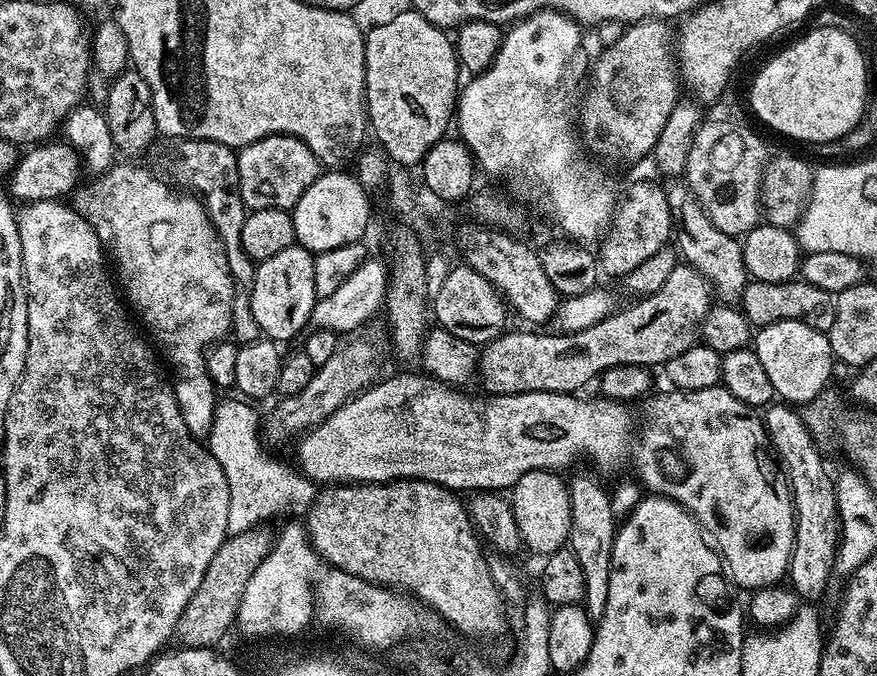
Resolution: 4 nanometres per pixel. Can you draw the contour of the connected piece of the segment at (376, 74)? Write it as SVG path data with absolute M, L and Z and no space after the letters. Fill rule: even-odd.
M414 10L404 14L399 14L398 18L393 18L385 25L378 26L376 29L370 29L366 32L364 42L364 98L368 109L368 123L371 131L376 131L376 136L380 139L383 155L388 155L396 166L415 166L419 165L424 159L424 155L429 152L439 140L445 139L444 132L454 120L454 109L458 103L458 83L456 84L456 72L458 73L458 61L456 59L456 50L449 33L445 29L439 28L437 24L432 24L426 18L422 18Z

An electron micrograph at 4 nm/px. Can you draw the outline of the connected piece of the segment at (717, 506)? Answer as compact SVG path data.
M717 386L706 390L694 390L693 392L672 390L672 400L668 400L668 404L664 404L664 420L656 420L656 424L660 424L660 428L664 428L664 440L660 440L660 444L664 444L664 448L684 448L684 456L688 456L692 469L688 471L688 476L684 476L684 472L660 472L660 464L656 464L656 456L652 456L652 452L648 452L648 448L644 448L644 452L640 452L640 466L644 464L643 483L645 485L648 483L652 487L649 489L653 493L667 496L669 500L674 500L677 504L684 505L695 516L697 524L714 541L714 547L722 557L722 563L727 575L737 589L759 590L779 585L783 581L780 579L783 576L785 579L792 563L792 547L796 541L796 514L792 507L792 493L787 483L782 479L781 473L776 471L777 473L772 472L768 476L767 470L760 465L760 440L762 444L766 436L761 417L748 405L743 404L738 398L734 398L734 394L727 392L723 386Z

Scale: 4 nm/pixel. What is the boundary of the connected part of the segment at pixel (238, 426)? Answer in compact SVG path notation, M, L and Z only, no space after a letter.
M242 398L221 399L215 408L214 422L206 441L208 452L222 466L230 490L230 514L227 516L229 535L245 534L286 510L300 518L312 511L319 499L317 485L266 455L258 438L258 414L249 401Z

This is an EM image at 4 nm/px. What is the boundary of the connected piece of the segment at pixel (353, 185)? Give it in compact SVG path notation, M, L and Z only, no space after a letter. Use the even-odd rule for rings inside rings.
M325 171L291 209L296 243L315 254L363 241L368 228L368 197L369 193L351 171Z

